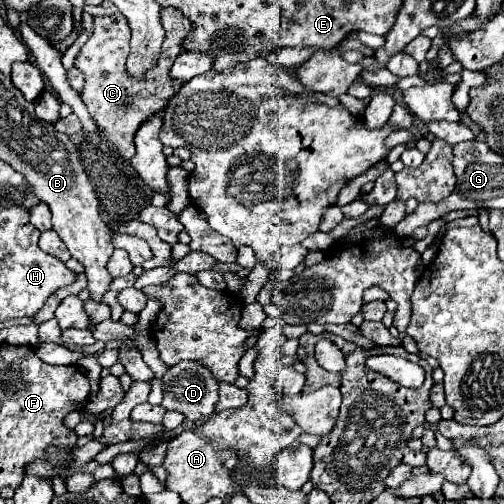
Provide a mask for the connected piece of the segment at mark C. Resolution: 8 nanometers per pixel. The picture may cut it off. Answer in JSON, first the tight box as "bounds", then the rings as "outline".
{"bounds":[75,7,191,159],"outline":[[[175,7],[161,9],[161,25],[165,29],[165,39],[161,45],[161,55],[157,63],[141,77],[135,79],[127,73],[127,57],[129,57],[129,39],[131,29],[127,19],[121,13],[109,17],[93,17],[93,31],[87,43],[81,47],[79,55],[75,57],[75,67],[83,73],[85,85],[81,89],[81,99],[93,117],[95,125],[101,129],[103,137],[119,151],[123,159],[131,159],[135,153],[133,137],[139,126],[165,109],[167,101],[183,87],[181,81],[169,75],[169,67],[183,53],[183,41],[191,33],[189,19]]]}

